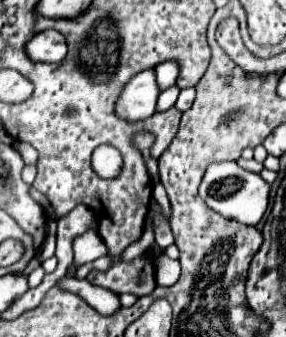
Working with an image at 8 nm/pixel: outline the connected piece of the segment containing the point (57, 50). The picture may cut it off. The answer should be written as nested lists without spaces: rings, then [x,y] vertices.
[[[42,31],[26,43],[26,55],[36,63],[58,63],[66,57],[66,41],[58,31]]]

